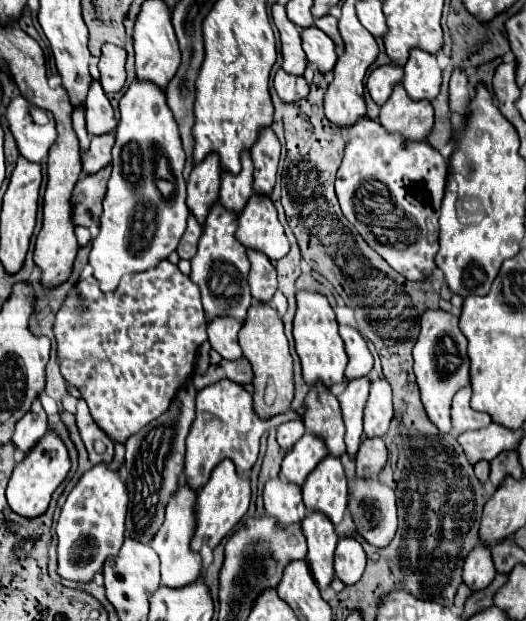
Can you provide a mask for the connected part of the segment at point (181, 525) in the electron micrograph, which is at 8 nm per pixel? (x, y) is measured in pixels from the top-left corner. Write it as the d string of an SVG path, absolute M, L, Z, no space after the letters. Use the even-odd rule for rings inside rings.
M185 483L179 485L175 491L175 497L171 497L171 505L167 505L167 517L163 523L163 529L159 529L159 535L151 541L153 551L161 559L161 585L165 587L185 587L199 579L201 575L201 555L191 553L191 529L195 527L195 519L191 517L191 509L195 509L195 497L197 493L191 491Z

